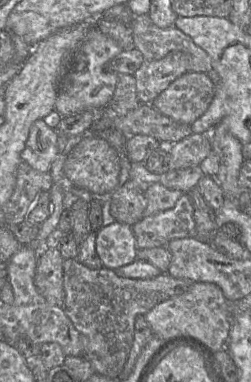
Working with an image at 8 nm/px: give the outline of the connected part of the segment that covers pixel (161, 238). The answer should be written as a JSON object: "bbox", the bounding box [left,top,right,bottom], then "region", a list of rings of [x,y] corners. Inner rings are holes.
{"bbox":[132,193,196,249],"region":[[[183,193],[171,209],[144,216],[132,226],[138,249],[166,246],[169,241],[179,238],[195,238],[196,227],[193,219],[193,206],[186,193]]]}

